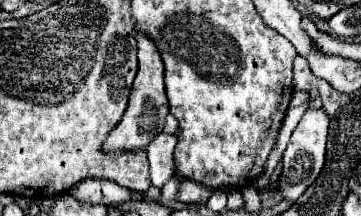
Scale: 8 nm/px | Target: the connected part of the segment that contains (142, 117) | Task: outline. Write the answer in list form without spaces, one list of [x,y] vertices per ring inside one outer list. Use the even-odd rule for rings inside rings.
[[[136,34],[136,40],[138,40],[138,64],[140,64],[138,74],[136,74],[130,98],[128,98],[128,108],[126,108],[122,120],[116,124],[114,130],[110,130],[110,134],[106,136],[106,140],[102,144],[104,154],[148,148],[150,140],[154,140],[154,136],[162,132],[164,122],[166,122],[168,100],[166,100],[166,92],[164,92],[164,64],[162,64],[162,58],[158,54],[156,44],[152,44],[152,40],[148,36]]]

